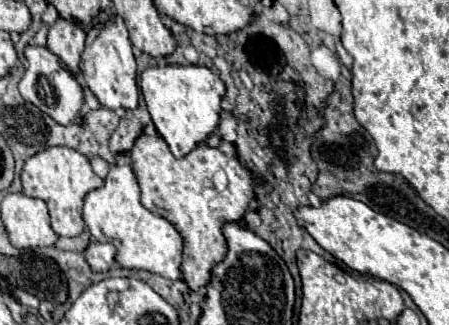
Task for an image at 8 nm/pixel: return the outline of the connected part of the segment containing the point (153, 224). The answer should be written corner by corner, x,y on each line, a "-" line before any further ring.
113,166
105,184
97,190
91,190
85,198
83,220
95,240
105,238
117,248
117,262
123,268
137,268
159,274
169,280
179,280
179,264
181,264
181,250
183,238
175,230
171,222
163,216
149,212
139,200
139,184
131,166

